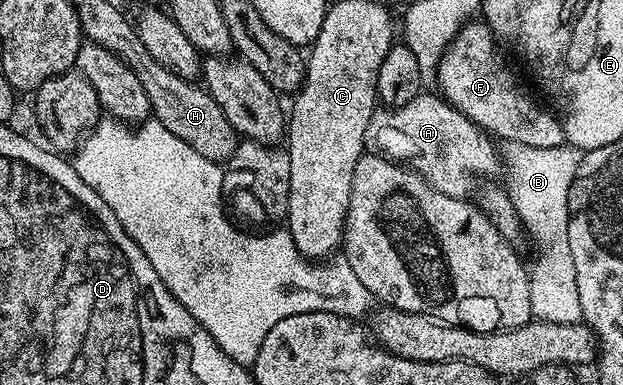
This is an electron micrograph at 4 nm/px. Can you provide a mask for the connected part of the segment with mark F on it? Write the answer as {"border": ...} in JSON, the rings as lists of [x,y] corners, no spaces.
{"border":[[[483,21],[465,23],[442,53],[440,63],[436,67],[434,83],[435,86],[440,86],[439,94],[448,100],[451,107],[461,111],[485,132],[500,131],[501,140],[552,147],[565,146],[564,130],[559,118],[551,110],[548,112],[546,108],[539,107],[520,88],[515,73],[508,68],[508,63],[500,56],[499,50],[501,51],[498,40],[487,23]]]}

